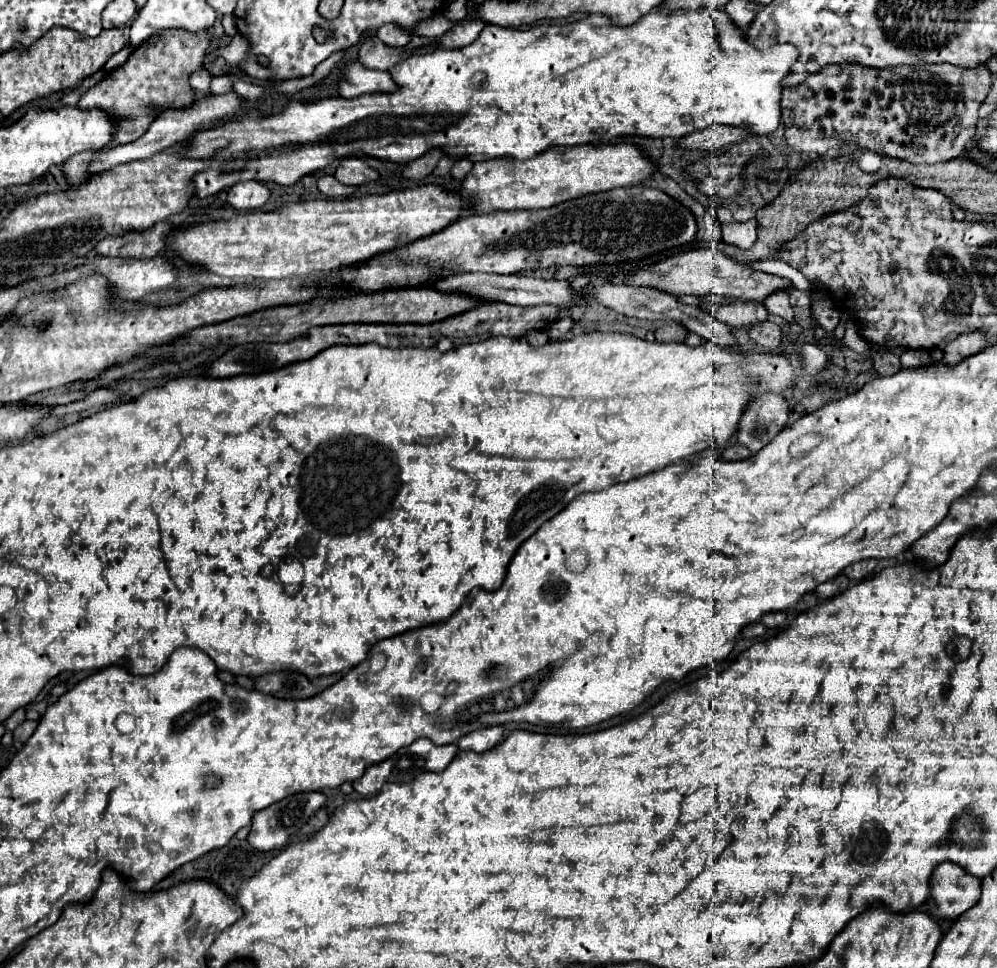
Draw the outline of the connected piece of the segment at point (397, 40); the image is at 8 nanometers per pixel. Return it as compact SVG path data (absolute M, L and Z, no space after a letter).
M383 25L377 31L377 37L389 47L401 47L401 45L407 45L407 41L411 41L411 33L399 31L397 25Z

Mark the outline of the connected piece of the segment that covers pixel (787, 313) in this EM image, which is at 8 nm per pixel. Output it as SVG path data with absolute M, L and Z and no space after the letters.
M777 291L773 293L773 297L769 297L765 301L765 307L769 309L769 313L777 313L787 321L793 321L793 311L789 305L789 293L787 291Z

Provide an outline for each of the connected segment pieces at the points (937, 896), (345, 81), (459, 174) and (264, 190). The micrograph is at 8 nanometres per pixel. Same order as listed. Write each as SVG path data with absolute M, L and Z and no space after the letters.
M939 863L929 879L927 911L937 919L955 919L981 895L981 879L969 875L961 865Z
M351 61L345 65L343 77L339 81L339 93L345 99L353 99L367 93L393 93L399 85L391 79L387 71L369 71L361 69L357 61Z
M466 158L458 160L451 170L451 175L457 180L463 180L469 171L471 171L471 167L473 167L473 161L469 161Z
M261 181L237 183L227 193L229 193L227 201L235 209L257 209L271 197L271 189Z

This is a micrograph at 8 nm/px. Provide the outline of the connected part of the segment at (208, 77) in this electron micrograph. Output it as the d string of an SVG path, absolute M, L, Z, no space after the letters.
M199 69L191 75L191 87L201 93L211 93L211 81L213 81L213 75L207 69Z

